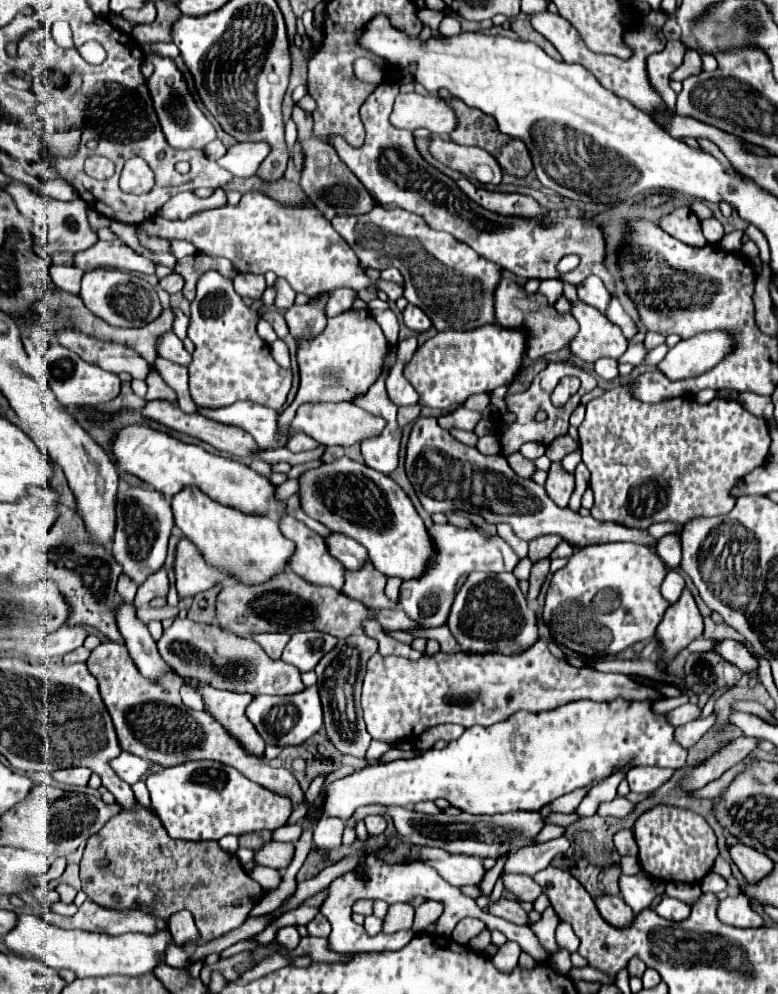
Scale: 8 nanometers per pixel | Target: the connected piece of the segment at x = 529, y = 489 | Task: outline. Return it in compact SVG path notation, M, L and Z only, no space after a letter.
M418 418L414 422L406 446L404 466L408 480L412 482L416 496L428 514L468 510L480 514L490 524L510 524L514 534L522 540L532 540L542 534L560 534L574 548L602 542L636 542L644 546L656 546L656 540L646 530L598 522L592 516L584 518L570 508L556 506L548 498L544 486L514 474L502 454L484 456L476 448L458 442L448 430L438 426L436 418Z

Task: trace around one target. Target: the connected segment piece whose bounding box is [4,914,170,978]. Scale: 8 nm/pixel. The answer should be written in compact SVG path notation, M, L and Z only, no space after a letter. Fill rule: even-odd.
M20 916L20 924L12 928L4 936L4 944L14 954L32 956L44 960L50 968L62 970L68 968L76 972L78 978L86 976L108 976L108 974L122 974L122 976L142 976L152 972L152 968L164 958L166 942L170 940L168 932L156 932L154 936L148 934L120 934L120 936L106 936L102 932L84 932L84 930L64 930L46 924L38 916Z

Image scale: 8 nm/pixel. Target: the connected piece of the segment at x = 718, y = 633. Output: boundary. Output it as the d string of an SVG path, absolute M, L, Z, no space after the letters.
M708 616L704 618L704 634L702 634L702 636L704 636L704 638L716 638L716 640L736 638L736 640L742 640L742 642L744 642L744 638L742 638L734 628L726 626L726 624L714 624Z

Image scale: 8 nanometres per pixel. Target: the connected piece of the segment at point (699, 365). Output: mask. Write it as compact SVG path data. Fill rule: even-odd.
M726 330L700 332L694 338L680 340L658 364L658 368L670 380L682 380L700 376L706 370L714 368L736 348L736 338Z

